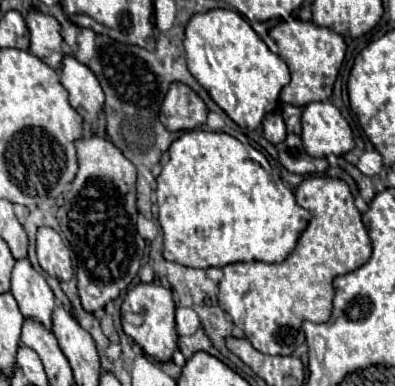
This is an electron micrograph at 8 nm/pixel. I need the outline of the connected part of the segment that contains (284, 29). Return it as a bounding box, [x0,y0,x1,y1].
[264,18,345,107]

